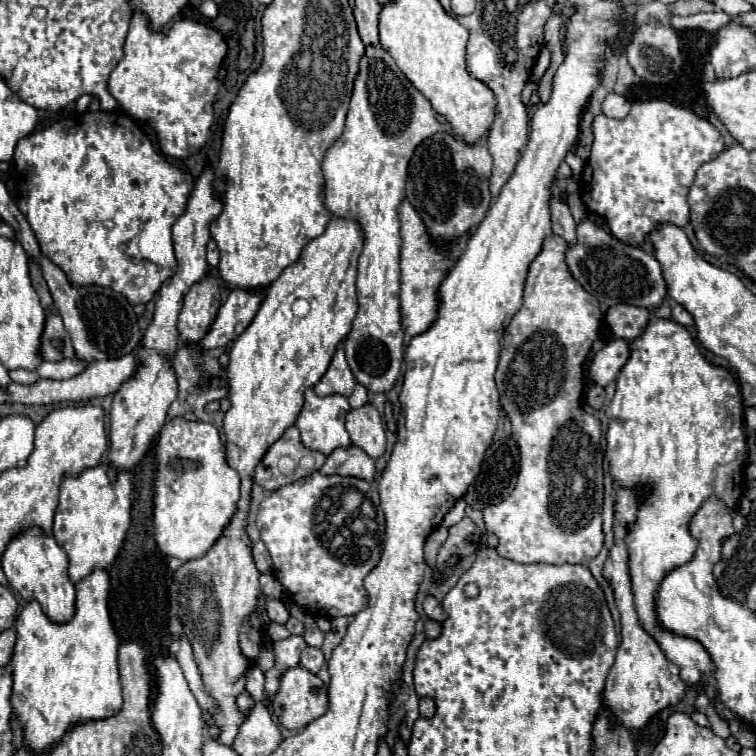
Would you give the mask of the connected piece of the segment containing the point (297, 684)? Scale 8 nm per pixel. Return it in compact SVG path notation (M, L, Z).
M296 666L282 674L272 700L272 712L284 728L302 730L326 712L326 704L328 694L324 682L306 668Z

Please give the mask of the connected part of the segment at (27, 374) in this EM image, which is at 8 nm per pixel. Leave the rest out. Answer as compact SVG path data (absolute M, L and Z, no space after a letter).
M18 368L18 370L10 370L8 374L10 374L10 378L12 378L14 382L20 382L20 384L32 384L32 382L36 382L36 380L40 378L36 372L22 370L22 368Z

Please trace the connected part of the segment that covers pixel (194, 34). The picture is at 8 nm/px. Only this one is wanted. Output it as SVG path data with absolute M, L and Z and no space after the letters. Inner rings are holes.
M134 12L130 30L126 36L124 44L124 58L118 62L114 72L110 74L108 80L108 92L116 98L116 102L132 116L138 120L148 120L160 142L160 150L166 156L174 158L186 158L194 152L198 152L204 142L208 140L210 126L214 120L214 100L218 94L218 70L222 66L222 60L228 52L228 46L222 38L222 34L202 22L196 20L176 20L172 28L166 28L164 32L152 32L146 26L146 18L140 12Z

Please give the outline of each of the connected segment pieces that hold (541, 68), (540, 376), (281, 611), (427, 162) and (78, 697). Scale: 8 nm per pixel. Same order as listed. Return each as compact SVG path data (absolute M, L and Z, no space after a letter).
M544 48L544 50L540 52L540 56L538 56L538 60L536 60L536 66L534 66L534 72L532 72L530 80L532 80L532 82L538 82L538 80L544 76L544 72L548 70L548 66L550 66L550 50Z
M556 234L546 236L540 254L534 258L534 262L528 268L528 276L526 276L526 284L524 284L524 298L522 298L522 308L514 314L510 326L504 332L502 338L502 352L500 352L500 362L498 362L498 370L496 370L496 386L500 392L500 404L506 410L510 422L512 422L512 436L518 442L520 448L520 474L518 474L518 482L514 492L502 500L500 504L488 506L484 508L484 524L486 524L486 532L494 534L498 538L498 554L502 558L508 558L512 562L522 562L522 564L534 564L534 562L546 562L546 564L588 564L590 560L594 560L598 556L598 552L602 550L602 542L604 542L604 534L602 534L602 494L604 494L604 486L602 486L602 460L604 454L600 450L600 440L602 440L602 426L600 420L594 418L592 414L586 414L580 406L580 392L582 392L582 364L592 348L592 342L598 338L600 332L600 320L602 320L602 312L598 306L598 300L588 294L578 282L572 280L568 266L564 262L564 252L566 252L566 240L558 238Z
M260 592L260 598L258 598L258 606L264 608L266 614L268 614L268 618L270 618L272 622L278 622L278 624L286 624L288 616L290 616L288 610L286 610L286 606L284 606L280 600L266 598L262 592Z
M434 134L416 148L408 168L406 198L422 218L430 240L434 242L436 250L442 256L450 256L450 248L456 244L456 240L462 236L470 236L478 228L482 218L486 218L492 204L492 194L488 188L490 174L492 174L492 156L484 146L468 146L464 142L454 140L448 134Z
M102 568L92 570L84 580L76 584L76 612L64 622L52 622L40 608L36 600L30 600L16 620L16 644L14 656L10 658L12 666L12 708L18 720L24 726L24 740L34 752L50 750L62 734L80 722L100 720L114 716L122 706L122 684L118 674L118 636L114 634L110 614L108 614L108 590L110 578Z

